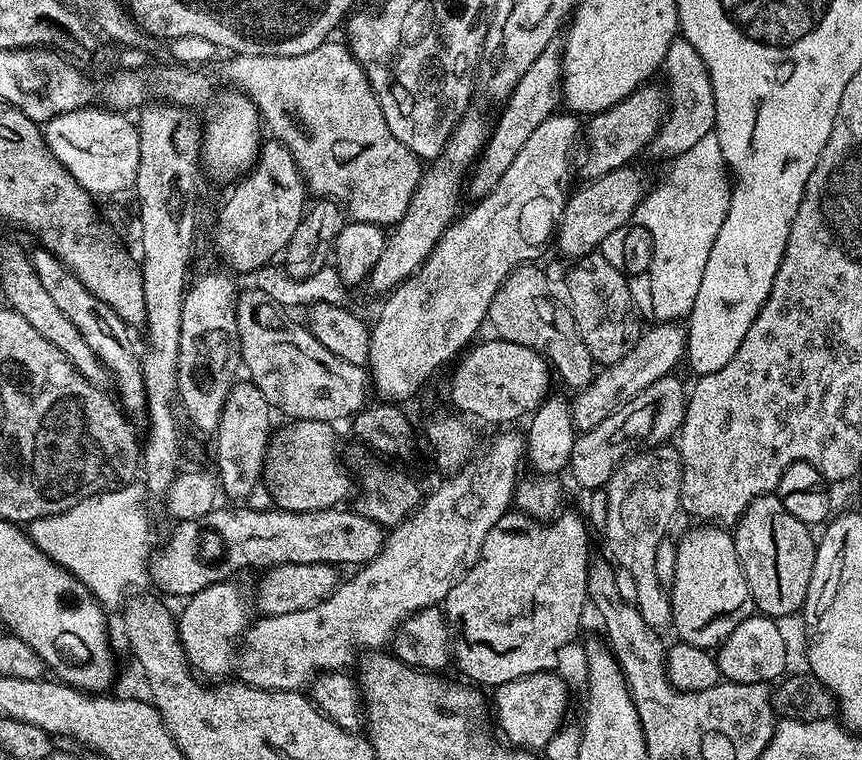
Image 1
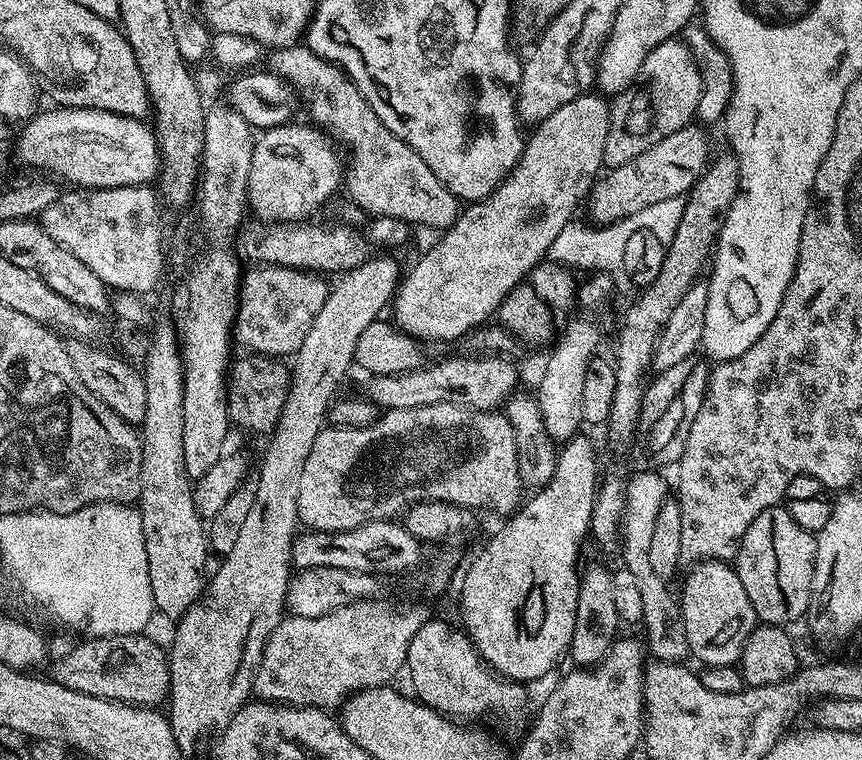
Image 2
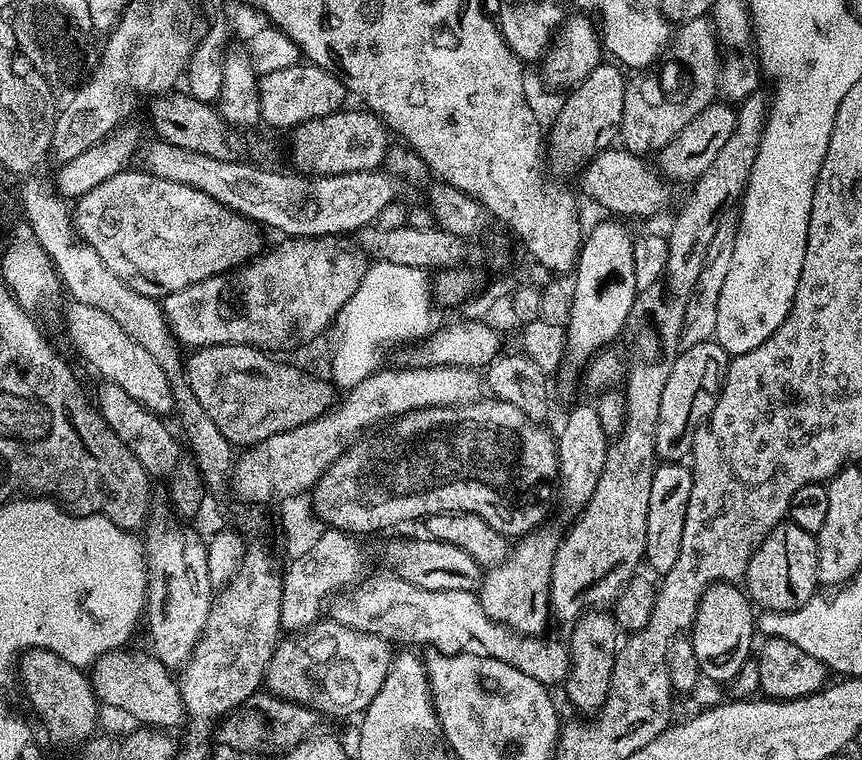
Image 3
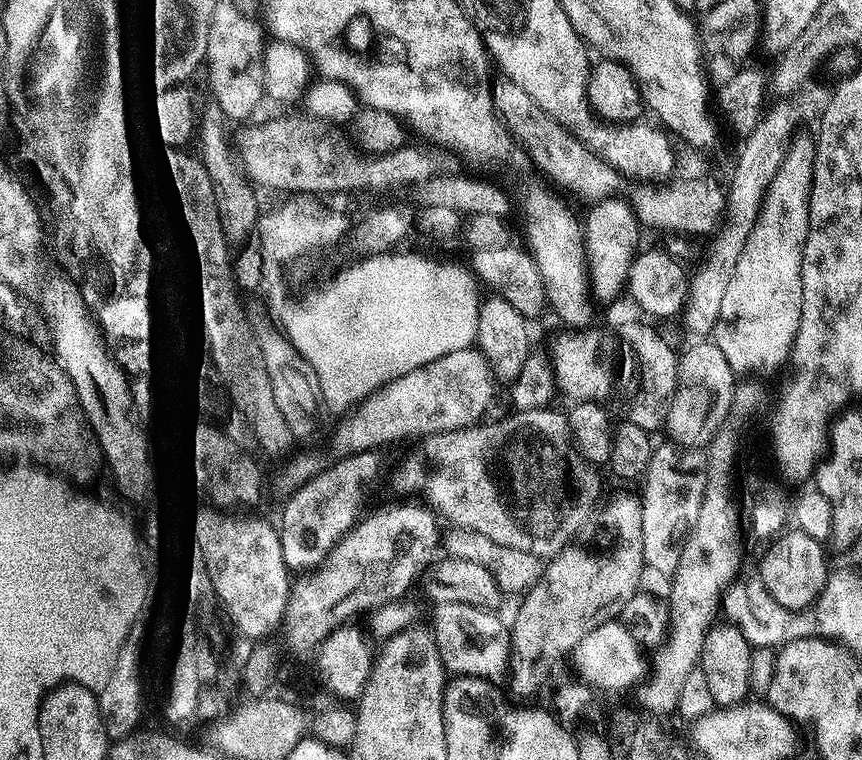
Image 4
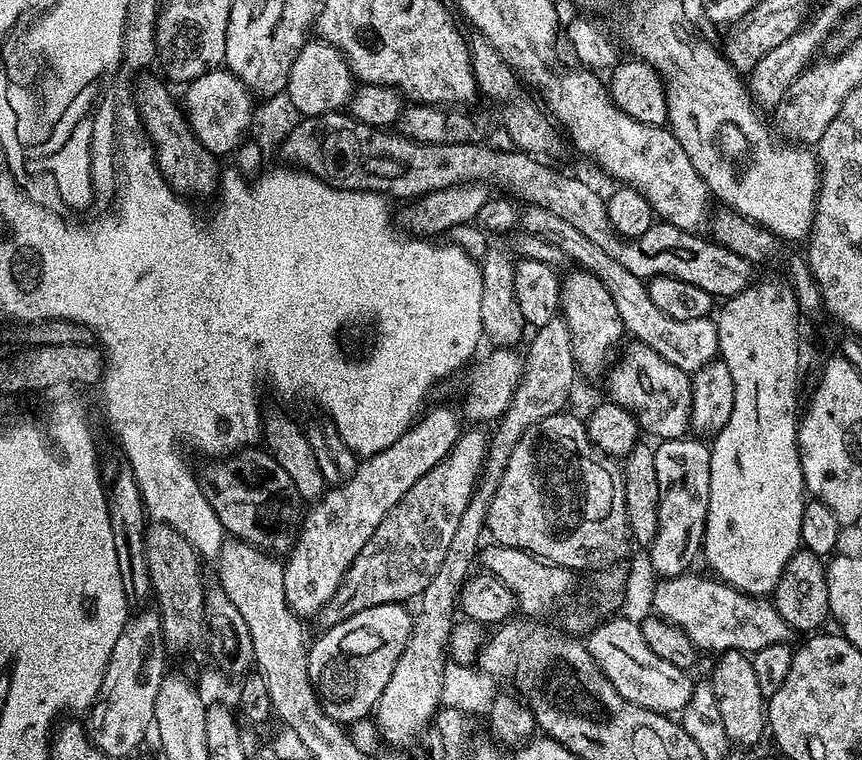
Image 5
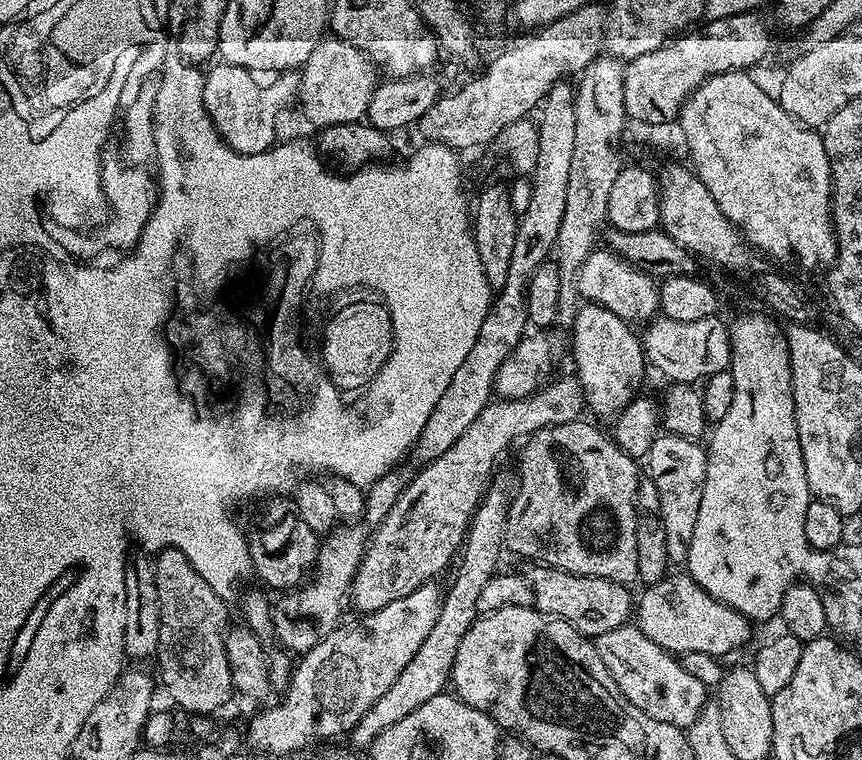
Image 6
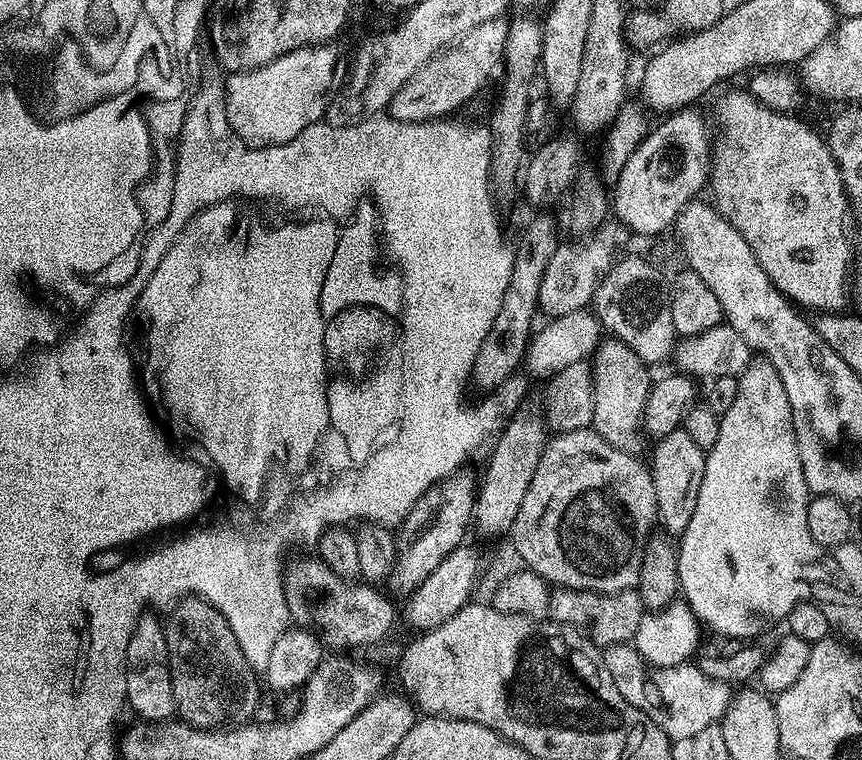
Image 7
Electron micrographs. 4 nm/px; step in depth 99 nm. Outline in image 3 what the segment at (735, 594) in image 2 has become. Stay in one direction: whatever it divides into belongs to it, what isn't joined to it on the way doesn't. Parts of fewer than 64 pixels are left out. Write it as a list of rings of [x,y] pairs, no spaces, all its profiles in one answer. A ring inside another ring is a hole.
[[[721,582],[711,584],[702,594],[696,617],[690,629],[690,639],[694,654],[698,657],[698,666],[705,677],[712,680],[730,682],[738,670],[753,655],[752,635],[758,632],[758,620],[752,611],[754,605],[735,583]]]

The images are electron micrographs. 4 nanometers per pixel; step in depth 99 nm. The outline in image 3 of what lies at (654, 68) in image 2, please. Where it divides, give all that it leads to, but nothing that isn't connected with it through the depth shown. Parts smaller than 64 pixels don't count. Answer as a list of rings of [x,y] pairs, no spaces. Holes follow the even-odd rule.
[[[707,15],[685,20],[675,29],[674,52],[675,48],[677,58],[688,67],[688,76],[692,79],[688,93],[681,100],[668,100],[668,92],[660,85],[659,78],[648,76],[652,74],[636,74],[628,80],[619,139],[622,147],[636,156],[663,150],[688,125],[690,118],[717,99],[720,91],[722,48],[718,43],[717,29]]]

